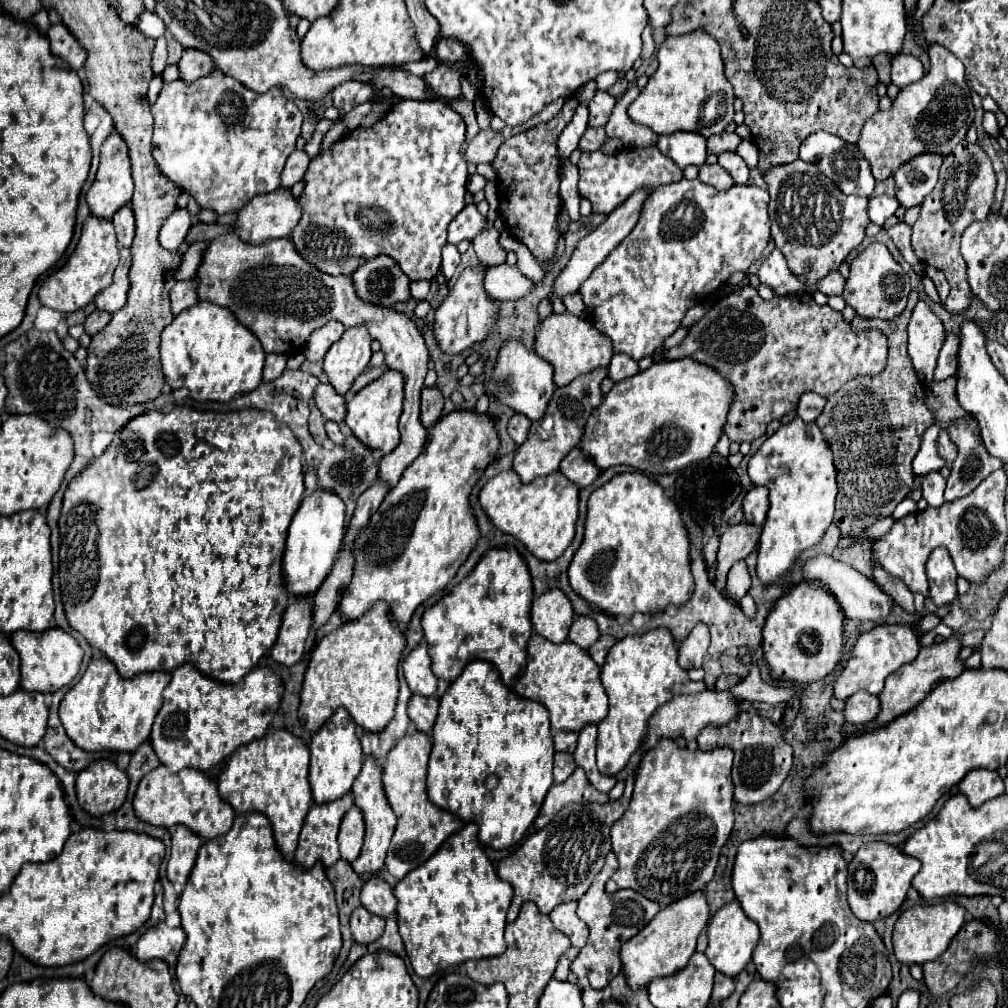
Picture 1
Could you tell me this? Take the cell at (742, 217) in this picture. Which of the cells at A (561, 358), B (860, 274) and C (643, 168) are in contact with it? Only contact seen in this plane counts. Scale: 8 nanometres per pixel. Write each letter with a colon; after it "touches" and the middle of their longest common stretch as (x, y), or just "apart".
A: touches (604, 334)
B: apart
C: touches (666, 183)

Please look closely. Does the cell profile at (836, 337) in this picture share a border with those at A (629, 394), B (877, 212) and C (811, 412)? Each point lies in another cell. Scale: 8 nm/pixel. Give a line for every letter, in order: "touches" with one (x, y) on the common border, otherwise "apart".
A: touches (720, 374)
B: apart
C: touches (807, 392)

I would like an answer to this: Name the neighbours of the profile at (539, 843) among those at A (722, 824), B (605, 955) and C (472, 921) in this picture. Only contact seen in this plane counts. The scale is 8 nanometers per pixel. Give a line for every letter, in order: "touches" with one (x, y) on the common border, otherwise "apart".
A: touches (622, 815)
B: touches (595, 876)
C: touches (512, 888)

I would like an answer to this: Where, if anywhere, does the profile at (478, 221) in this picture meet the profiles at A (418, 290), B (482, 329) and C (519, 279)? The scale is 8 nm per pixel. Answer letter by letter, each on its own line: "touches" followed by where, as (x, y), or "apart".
A: apart
B: apart
C: apart

